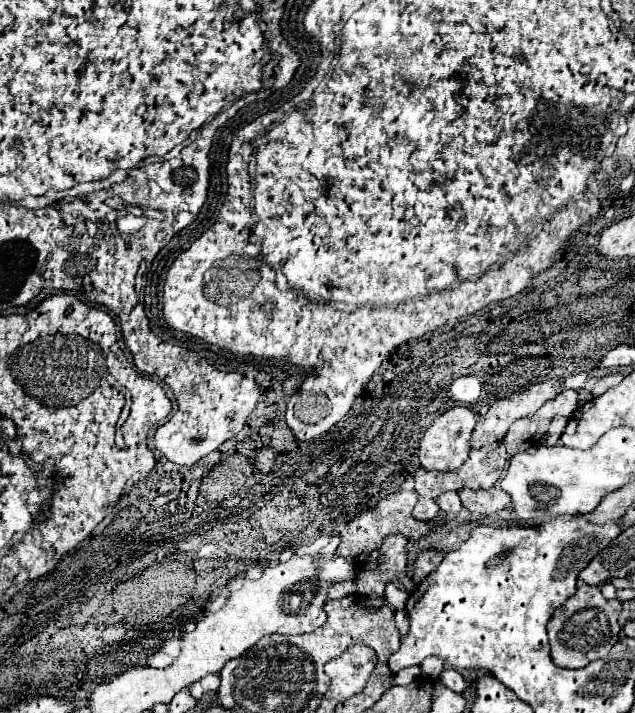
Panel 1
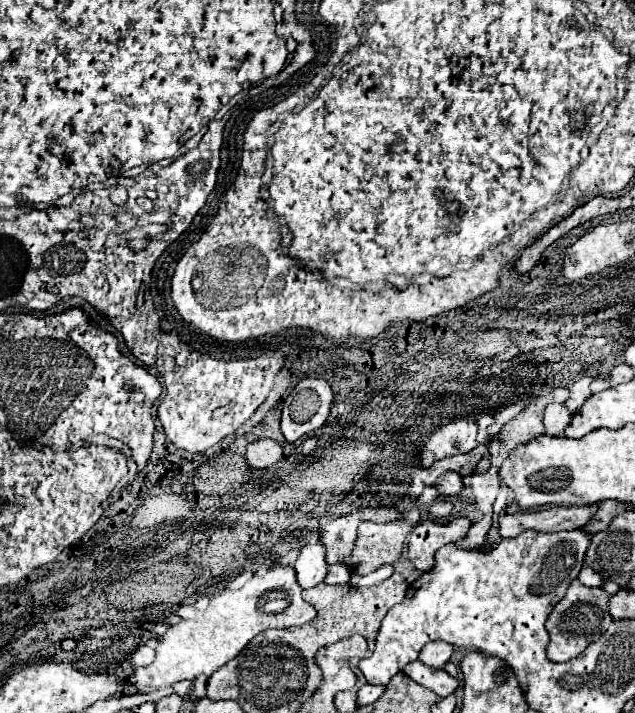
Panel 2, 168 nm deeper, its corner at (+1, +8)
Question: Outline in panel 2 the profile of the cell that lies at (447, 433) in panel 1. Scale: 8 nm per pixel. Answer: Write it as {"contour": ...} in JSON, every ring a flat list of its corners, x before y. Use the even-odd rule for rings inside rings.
{"contour":[[447,423,439,427,427,441,421,451,421,467,431,467,435,461,449,457,449,455,459,455,459,453,469,453,475,449,477,441,477,425,475,423]]}

